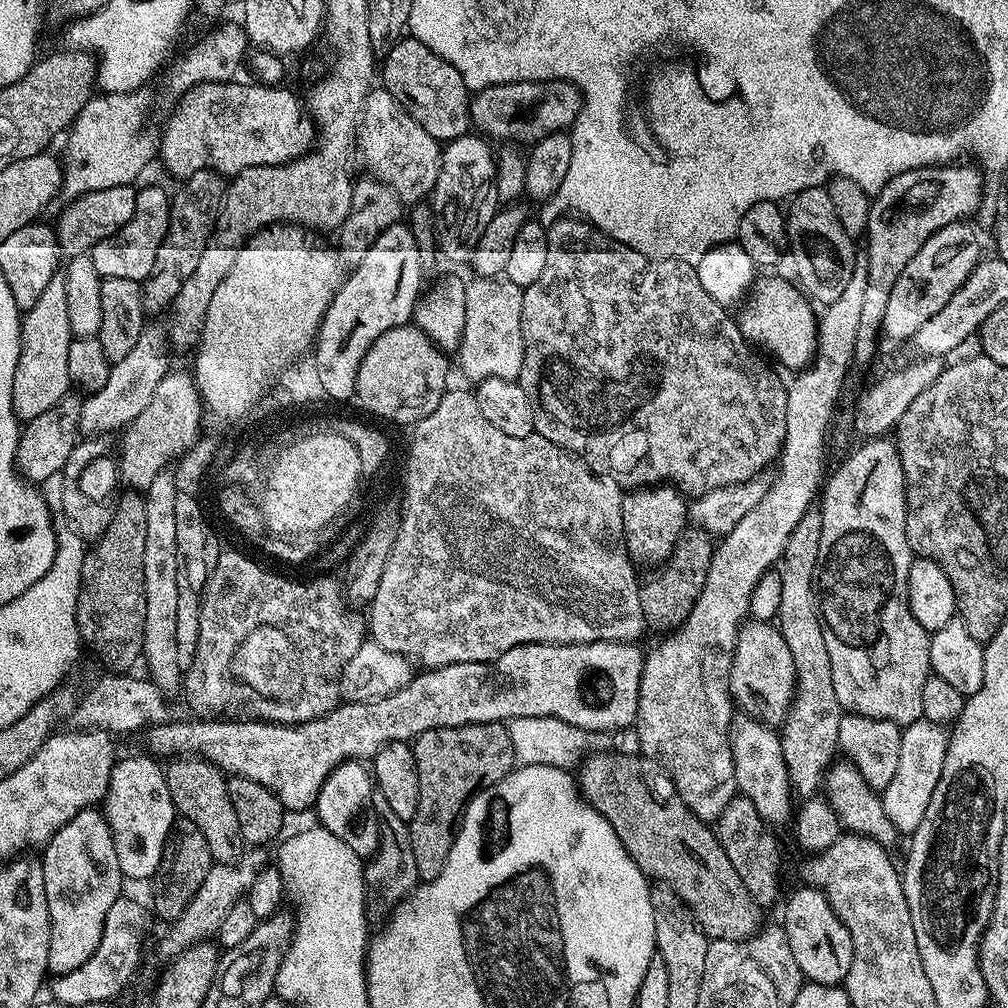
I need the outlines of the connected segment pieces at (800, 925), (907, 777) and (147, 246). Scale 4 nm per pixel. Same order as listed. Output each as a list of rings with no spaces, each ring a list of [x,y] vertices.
[[[800,886],[786,900],[783,901],[782,927],[788,939],[790,954],[794,954],[794,962],[798,962],[800,967],[801,977],[814,984],[843,985],[854,958],[850,930],[846,930],[846,926],[836,917],[830,902],[818,888]]]
[[[921,718],[907,725],[900,737],[902,750],[898,753],[898,771],[894,773],[890,786],[882,790],[882,799],[886,818],[890,818],[892,827],[897,833],[911,834],[918,830],[918,822],[922,822],[922,814],[926,814],[926,806],[930,806],[934,786],[938,786],[942,762],[946,760],[949,733],[941,725]]]
[[[140,188],[136,193],[134,214],[126,226],[122,226],[110,238],[98,242],[91,250],[94,270],[102,278],[130,278],[141,282],[148,279],[154,270],[154,262],[158,258],[158,250],[168,233],[169,193],[160,188]]]

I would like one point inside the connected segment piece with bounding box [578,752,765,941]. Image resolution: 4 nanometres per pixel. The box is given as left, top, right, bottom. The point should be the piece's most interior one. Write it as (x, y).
(665, 838)

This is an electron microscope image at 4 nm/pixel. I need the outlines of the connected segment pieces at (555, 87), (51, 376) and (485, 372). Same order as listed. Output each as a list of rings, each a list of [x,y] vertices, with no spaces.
[[[523,80],[479,89],[471,97],[468,115],[471,127],[493,141],[531,146],[550,134],[571,129],[580,116],[581,103],[579,88],[565,80]]]
[[[63,275],[50,278],[46,290],[34,306],[23,313],[20,325],[20,353],[18,366],[14,370],[14,390],[12,405],[17,417],[27,422],[38,418],[50,410],[59,400],[69,395],[72,379],[70,378],[70,346],[74,337],[70,330],[69,315],[66,314],[66,282]]]
[[[476,276],[469,279],[466,290],[466,320],[458,355],[460,368],[479,382],[486,378],[516,380],[522,370],[524,339],[522,338],[522,298],[524,289],[499,276]]]

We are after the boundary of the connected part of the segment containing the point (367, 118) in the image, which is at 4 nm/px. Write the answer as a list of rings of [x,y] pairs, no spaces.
[[[376,87],[364,99],[364,110],[360,113],[356,134],[358,156],[364,159],[365,166],[372,171],[369,173],[375,179],[395,190],[401,205],[416,204],[436,186],[440,173],[441,141],[430,138],[430,134],[426,134],[416,119],[400,107],[387,88]]]

